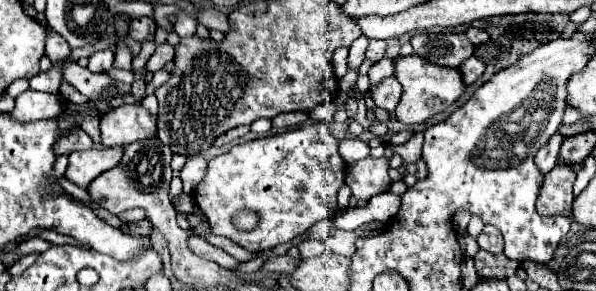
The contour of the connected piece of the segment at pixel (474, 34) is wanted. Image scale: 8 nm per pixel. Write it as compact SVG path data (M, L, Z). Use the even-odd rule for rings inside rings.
M469 27L465 31L465 35L469 37L469 41L473 45L481 45L481 43L487 43L489 41L489 33L485 29L481 29L481 27Z

